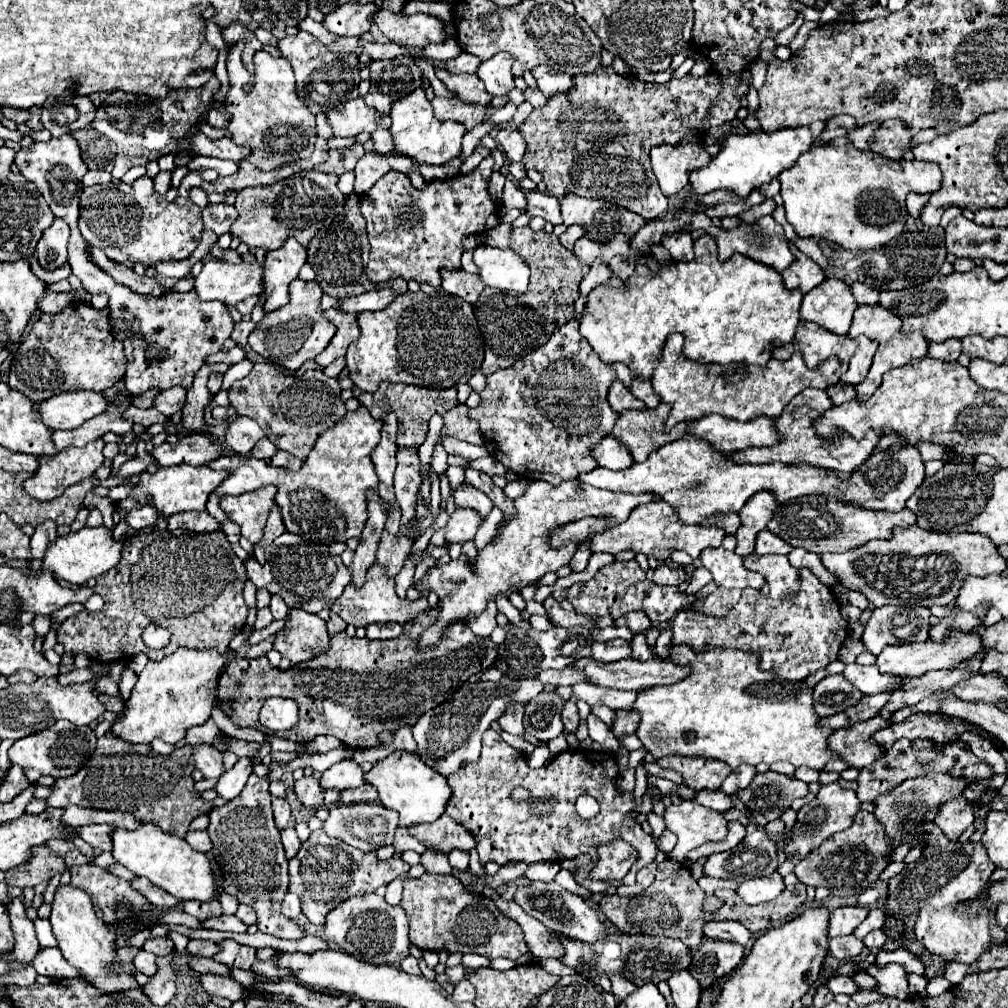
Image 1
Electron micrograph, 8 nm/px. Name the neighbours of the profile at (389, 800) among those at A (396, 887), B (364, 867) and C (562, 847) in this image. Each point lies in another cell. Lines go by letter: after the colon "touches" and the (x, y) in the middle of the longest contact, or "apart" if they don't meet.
A: apart
B: apart
C: touches (451, 793)

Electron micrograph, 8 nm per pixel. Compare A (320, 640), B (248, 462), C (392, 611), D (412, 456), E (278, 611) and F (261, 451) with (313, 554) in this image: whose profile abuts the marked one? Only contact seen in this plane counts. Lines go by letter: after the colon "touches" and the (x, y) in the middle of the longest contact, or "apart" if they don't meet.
A: touches (303, 609)
B: touches (307, 538)
C: touches (340, 595)
D: apart
E: touches (281, 597)
F: apart

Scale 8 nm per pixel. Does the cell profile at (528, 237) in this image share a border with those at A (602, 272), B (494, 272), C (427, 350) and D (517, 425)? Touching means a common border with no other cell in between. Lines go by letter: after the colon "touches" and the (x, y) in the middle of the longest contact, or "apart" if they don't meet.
A: touches (581, 280)
B: touches (528, 277)
C: touches (481, 335)
D: touches (532, 351)

